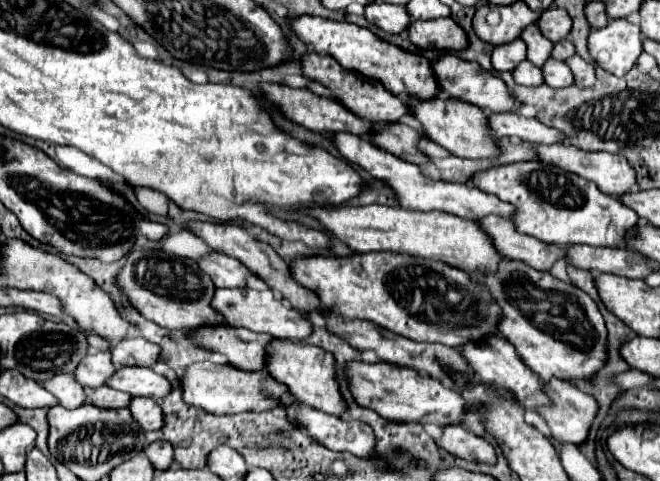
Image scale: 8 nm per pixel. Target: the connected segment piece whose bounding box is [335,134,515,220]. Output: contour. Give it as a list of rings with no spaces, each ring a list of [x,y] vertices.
[[[337,134],[335,144],[337,144],[337,148],[339,148],[339,152],[343,154],[345,160],[349,160],[351,164],[359,164],[371,176],[389,184],[397,192],[397,198],[399,198],[403,208],[423,210],[423,212],[439,210],[439,212],[447,212],[447,214],[453,214],[457,218],[463,218],[463,220],[479,220],[479,218],[485,218],[489,214],[513,218],[513,214],[515,214],[515,206],[501,202],[493,194],[487,194],[487,192],[483,192],[483,190],[479,190],[477,186],[471,186],[471,184],[457,184],[457,182],[445,182],[445,180],[435,182],[435,180],[423,176],[419,166],[405,162],[405,160],[389,154],[387,150],[375,148],[369,140],[355,138],[355,134]]]

